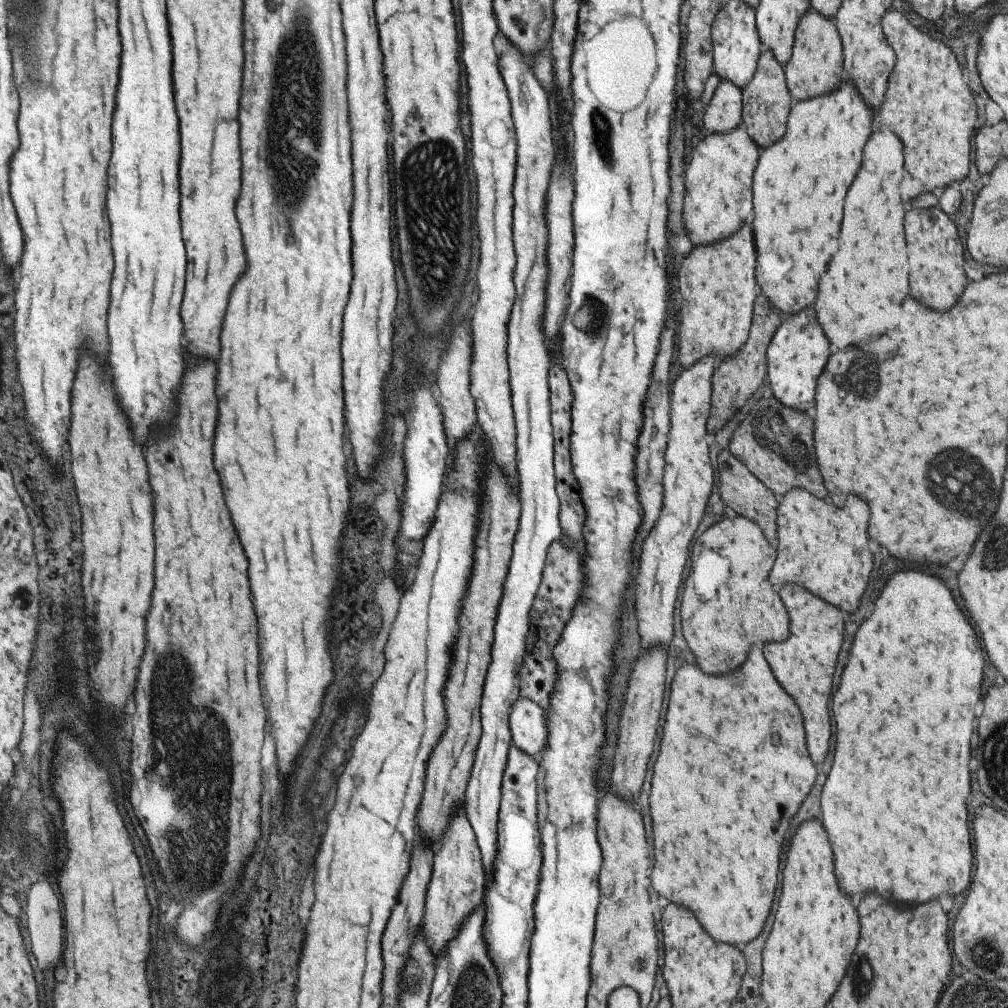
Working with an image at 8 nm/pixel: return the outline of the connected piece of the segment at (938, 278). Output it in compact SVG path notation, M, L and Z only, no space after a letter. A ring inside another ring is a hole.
M907 210L905 220L905 244L909 256L909 294L933 310L951 308L963 292L967 278L963 274L963 248L957 237L957 229L941 210Z

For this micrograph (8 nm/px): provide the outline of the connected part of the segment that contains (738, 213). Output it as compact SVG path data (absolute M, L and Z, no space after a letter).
M743 127L726 133L711 133L691 150L683 172L683 208L681 218L693 246L725 240L733 234L751 212L751 174L757 162L757 148Z

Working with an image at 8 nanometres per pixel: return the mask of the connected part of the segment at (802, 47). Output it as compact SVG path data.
M809 8L797 23L792 51L787 64L783 66L783 72L793 103L813 96L823 96L825 92L832 93L838 88L844 77L842 46L832 20L822 17L817 11Z

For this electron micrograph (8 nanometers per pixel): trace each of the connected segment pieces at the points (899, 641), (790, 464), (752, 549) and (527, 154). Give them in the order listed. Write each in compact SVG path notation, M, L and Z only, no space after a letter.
M899 572L889 578L883 592L875 600L875 610L871 618L867 618L859 630L855 632L847 666L839 678L839 686L831 696L831 714L835 722L835 748L833 748L833 764L827 774L827 780L821 790L821 824L827 832L829 844L833 848L833 864L837 886L847 896L875 892L877 896L893 902L915 902L923 904L941 894L953 896L967 888L971 878L971 840L967 826L967 810L965 798L969 796L969 738L973 732L973 708L977 698L981 696L979 686L983 680L983 654L977 646L977 638L973 628L967 624L965 616L955 606L951 592L933 576L925 572Z
M772 394L771 398L763 396L755 408L748 409L747 405L740 408L731 420L724 425L733 424L737 418L741 418L741 424L731 432L728 451L749 472L761 481L778 499L787 490L805 488L811 496L821 500L829 500L818 466L814 458L814 442L811 430L813 417L806 412L790 409L782 405Z
M739 515L731 520L723 517L693 542L689 572L679 596L679 616L685 644L701 672L727 674L741 666L753 644L781 642L789 634L785 608L767 582L773 560L775 550L757 524Z
M509 42L509 48L499 58L501 63L501 78L509 94L511 102L511 118L515 124L515 136L517 136L516 160L517 166L514 170L514 185L512 197L512 243L514 246L515 264L512 272L515 289L514 301L510 310L507 323L507 364L509 364L509 386L511 388L510 401L514 416L514 427L516 432L516 469L519 479L518 501L520 504L520 515L518 525L512 542L512 553L508 562L506 577L502 586L502 595L498 604L493 627L493 640L491 643L490 661L486 670L483 685L483 696L479 706L481 734L475 749L472 767L464 792L464 815L475 835L482 866L485 872L486 884L492 876L492 864L496 855L496 822L498 817L498 804L500 801L500 782L502 772L506 763L506 756L511 742L508 727L508 716L512 703L519 698L518 672L526 653L526 634L528 632L528 616L535 593L537 592L542 570L546 559L546 550L553 540L560 540L564 545L574 545L561 532L558 523L558 498L554 489L554 466L552 461L552 426L550 423L550 404L548 389L548 368L551 365L550 356L546 349L545 335L542 333L542 316L544 315L544 302L546 299L546 284L548 281L548 270L546 263L546 244L548 241L548 230L545 220L546 190L550 179L552 163L554 162L554 142L552 141L552 128L550 124L550 108L548 96L541 84L534 77L532 70L522 61L518 50Z

